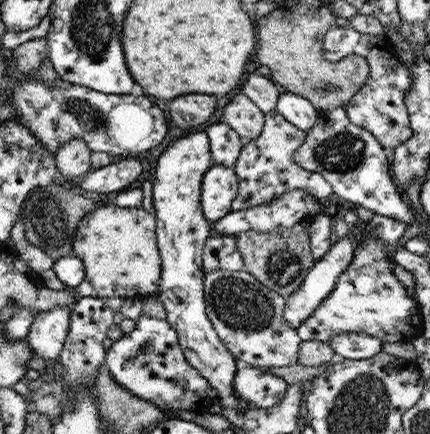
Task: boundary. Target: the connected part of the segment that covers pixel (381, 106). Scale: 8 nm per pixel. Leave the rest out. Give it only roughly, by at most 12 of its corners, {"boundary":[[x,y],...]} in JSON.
{"boundary":[[333,26],[327,61],[369,62],[365,86],[344,109],[383,148],[413,137],[408,64],[384,35]]}

